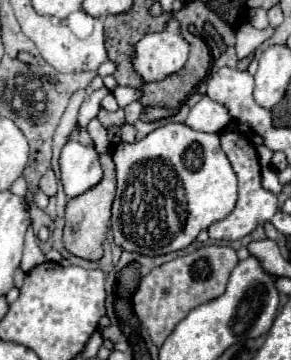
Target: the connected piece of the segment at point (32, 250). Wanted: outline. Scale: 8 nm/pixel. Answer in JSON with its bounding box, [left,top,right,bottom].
[20,228,46,272]

